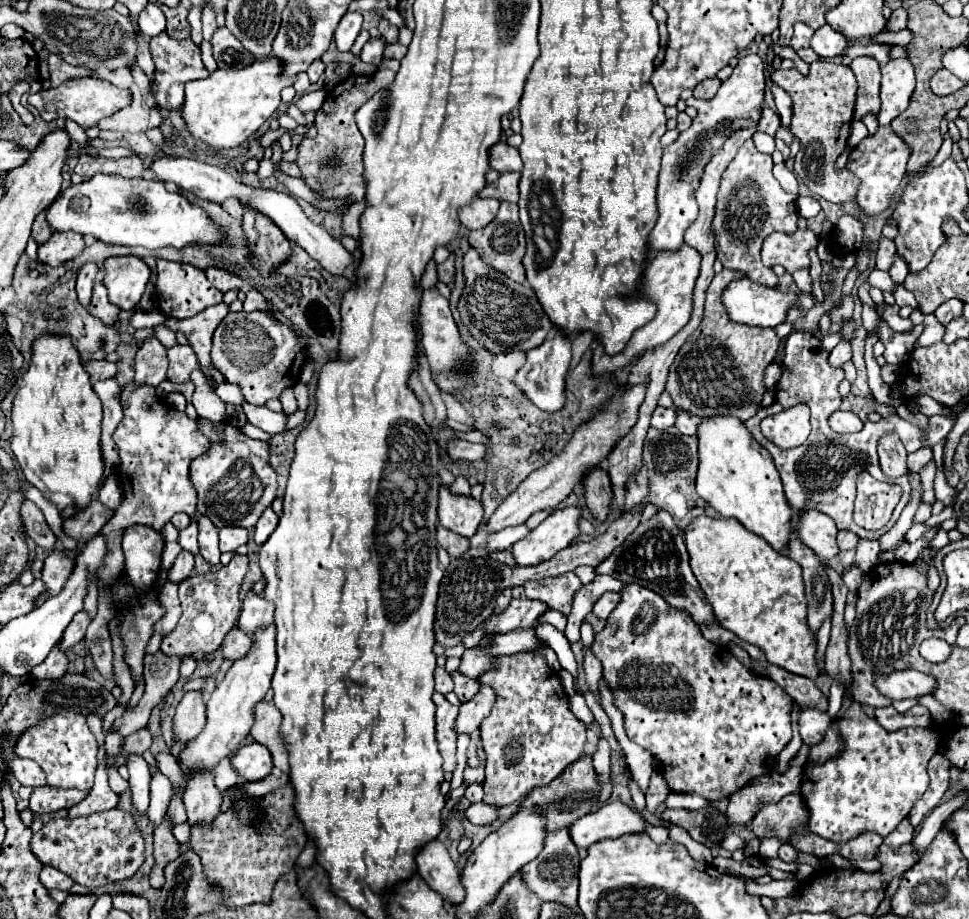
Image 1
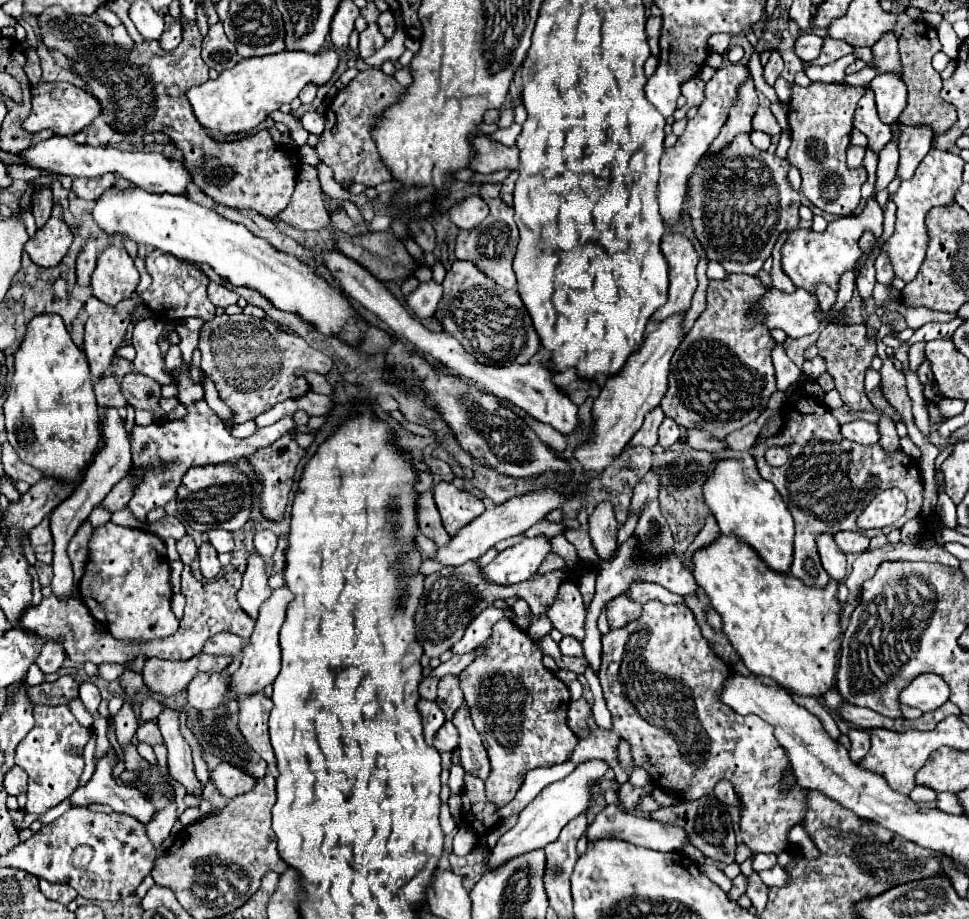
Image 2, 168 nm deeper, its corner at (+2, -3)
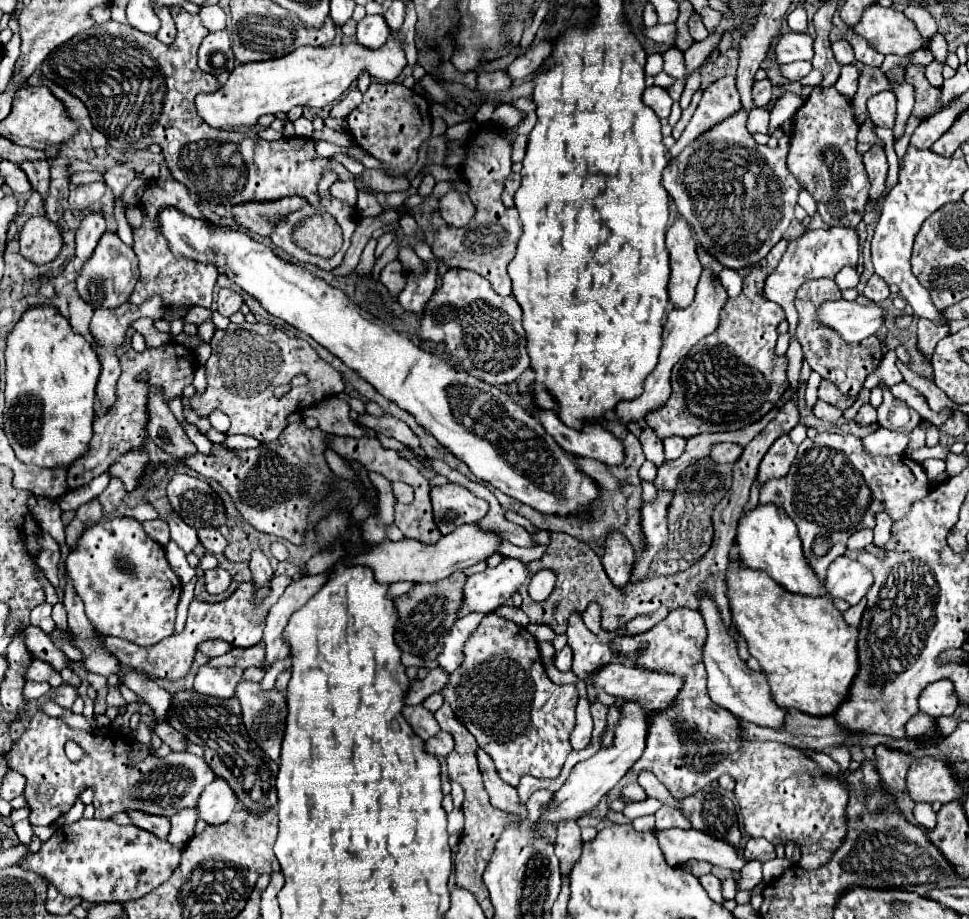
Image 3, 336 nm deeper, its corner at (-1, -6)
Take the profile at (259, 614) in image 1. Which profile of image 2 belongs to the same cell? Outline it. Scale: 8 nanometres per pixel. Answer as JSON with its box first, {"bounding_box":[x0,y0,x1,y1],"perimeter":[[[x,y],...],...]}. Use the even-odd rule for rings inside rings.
{"bounding_box":[237,555,271,619],"perimeter":[[[251,555],[247,559],[247,571],[243,573],[243,585],[237,593],[237,601],[249,617],[257,619],[259,609],[263,601],[267,601],[267,597],[271,597],[271,589],[267,585],[265,563],[259,555]]]}

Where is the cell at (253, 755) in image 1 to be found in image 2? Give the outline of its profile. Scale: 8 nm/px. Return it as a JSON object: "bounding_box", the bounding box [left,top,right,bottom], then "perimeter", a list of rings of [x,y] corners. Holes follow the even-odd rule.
{"bounding_box":[211,763,257,799],"perimeter":[[[219,763],[211,771],[211,781],[227,799],[241,795],[241,793],[247,793],[257,783],[249,773],[243,773],[243,771],[235,769],[233,765],[227,765],[227,763]]]}

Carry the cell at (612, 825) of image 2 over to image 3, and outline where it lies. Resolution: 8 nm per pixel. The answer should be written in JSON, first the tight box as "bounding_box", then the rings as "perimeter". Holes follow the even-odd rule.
{"bounding_box":[656,830,746,870],"perimeter":[[[662,830],[656,832],[660,840],[660,848],[664,852],[666,862],[672,866],[678,866],[688,860],[706,860],[712,866],[728,868],[728,870],[742,870],[746,864],[744,854],[732,846],[726,844],[726,840],[714,840],[712,836],[706,836],[698,830]]]}

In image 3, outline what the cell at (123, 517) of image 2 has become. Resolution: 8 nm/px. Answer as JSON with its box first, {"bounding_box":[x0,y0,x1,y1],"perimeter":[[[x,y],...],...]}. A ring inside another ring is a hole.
{"bounding_box":[142,520,170,546],"perimeter":[[[150,520],[150,522],[144,522],[142,526],[144,526],[146,534],[148,534],[152,540],[156,540],[156,542],[162,544],[162,546],[168,544],[170,532],[168,532],[168,524],[166,524],[164,520]]]}

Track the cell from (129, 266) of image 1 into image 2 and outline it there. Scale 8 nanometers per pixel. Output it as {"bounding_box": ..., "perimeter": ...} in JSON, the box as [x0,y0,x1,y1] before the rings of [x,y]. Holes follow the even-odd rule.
{"bounding_box":[91,245,139,307],"perimeter":[[[121,245],[107,247],[99,259],[91,277],[91,289],[97,299],[115,307],[119,301],[131,297],[139,285],[139,271],[133,259]]]}

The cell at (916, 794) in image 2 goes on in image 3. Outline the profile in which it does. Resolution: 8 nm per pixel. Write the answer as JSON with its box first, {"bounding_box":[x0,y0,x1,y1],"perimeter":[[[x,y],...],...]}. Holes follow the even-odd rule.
{"bounding_box":[914,804,936,830],"perimeter":[[[916,804],[914,806],[914,818],[916,822],[926,830],[934,830],[934,824],[936,824],[936,814],[932,812],[932,806],[930,804]]]}

